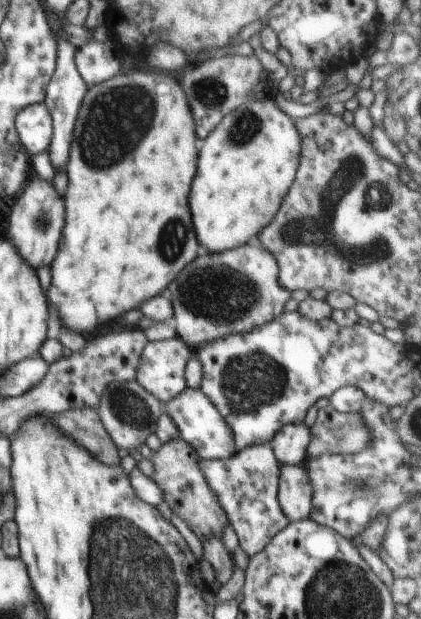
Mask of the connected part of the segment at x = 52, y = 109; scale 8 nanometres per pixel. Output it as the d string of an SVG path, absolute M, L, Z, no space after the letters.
M62 35L56 37L56 43L57 62L55 72L50 83L48 83L43 102L46 104L53 121L53 135L49 145L50 161L55 171L58 171L58 169L67 169L74 124L78 110L82 105L82 101L84 101L84 95L86 95L86 83L82 79L82 75L78 73L78 67L74 63L74 55L76 55L77 50L76 45L66 41Z

